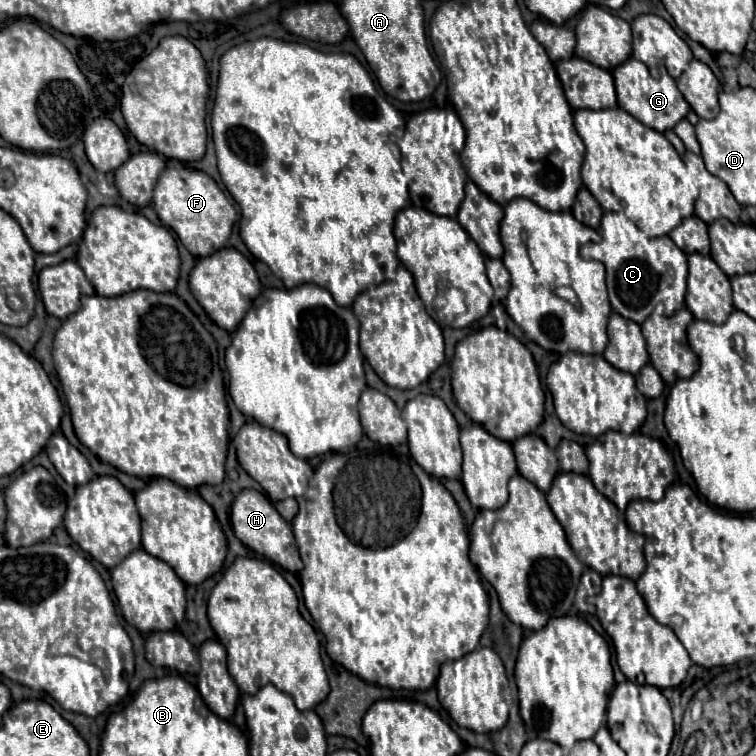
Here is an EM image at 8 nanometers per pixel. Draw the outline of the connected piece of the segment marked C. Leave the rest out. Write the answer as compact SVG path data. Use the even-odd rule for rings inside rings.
M604 212L600 236L602 242L590 246L584 256L600 260L606 266L608 296L618 314L642 324L658 304L664 306L666 316L672 316L684 306L688 276L686 254L680 248L674 248L674 242L668 236L648 238L632 220L622 216L622 212Z

